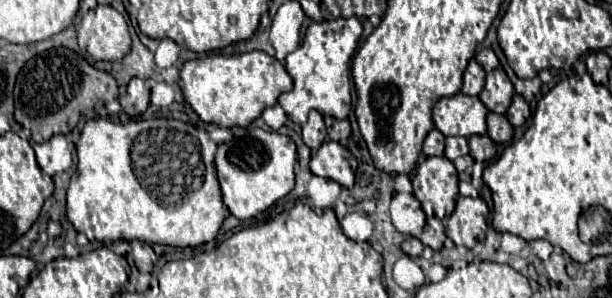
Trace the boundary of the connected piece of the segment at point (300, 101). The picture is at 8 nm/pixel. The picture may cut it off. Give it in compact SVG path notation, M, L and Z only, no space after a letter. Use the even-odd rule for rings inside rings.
M337 18L331 22L311 22L301 46L287 54L285 68L293 78L293 90L279 96L279 104L295 124L305 124L309 110L319 110L325 116L347 118L351 110L349 64L357 50L363 26L353 18Z

